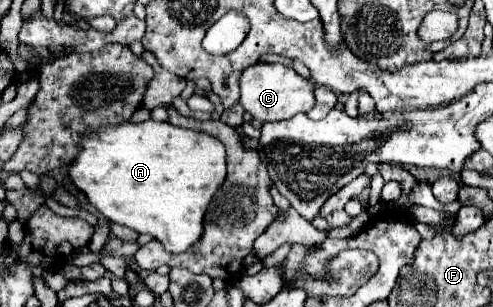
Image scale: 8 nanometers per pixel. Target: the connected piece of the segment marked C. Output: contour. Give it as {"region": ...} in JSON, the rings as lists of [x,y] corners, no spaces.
{"region":[[[256,63],[244,69],[240,77],[240,103],[256,121],[282,121],[314,109],[316,85],[282,63]]]}

